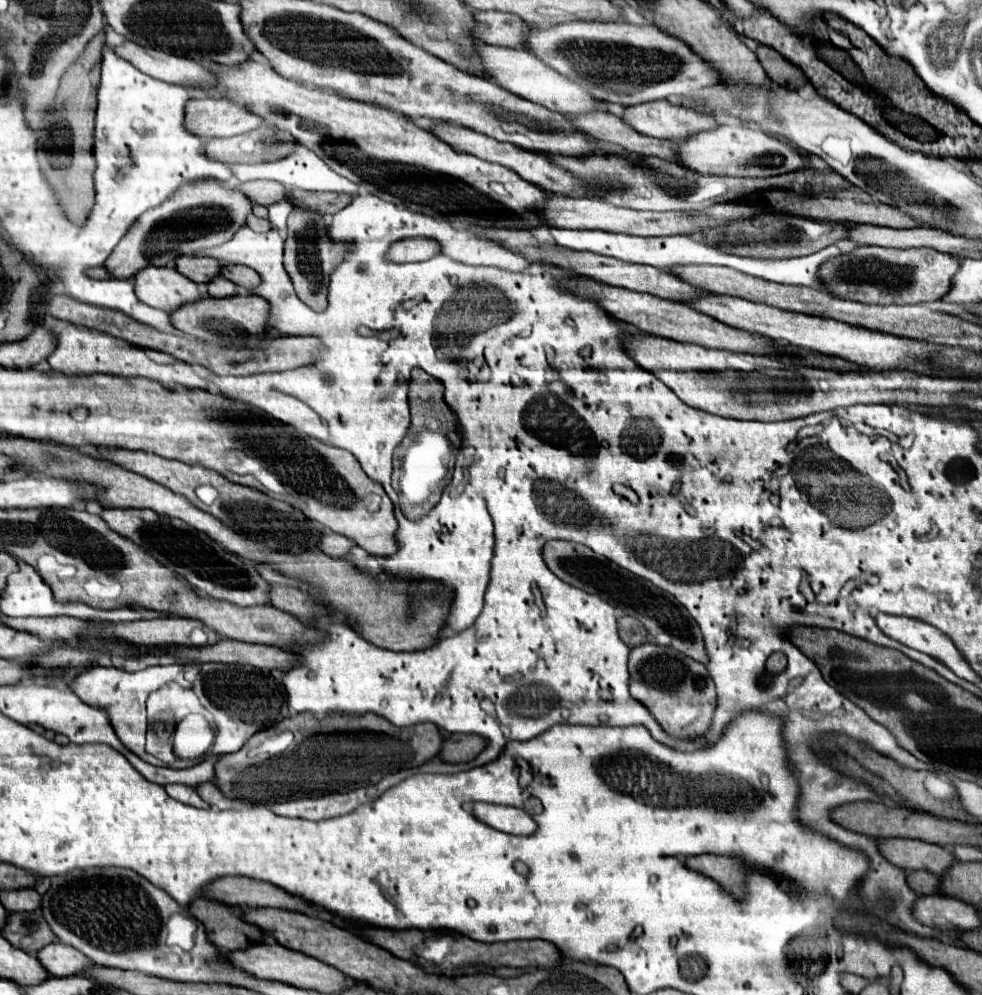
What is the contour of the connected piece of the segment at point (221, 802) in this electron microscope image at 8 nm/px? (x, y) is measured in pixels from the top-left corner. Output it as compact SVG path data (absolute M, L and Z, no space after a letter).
M202 782L202 784L198 784L196 786L196 792L198 792L198 796L204 800L204 802L208 802L210 806L218 806L218 808L222 808L222 810L226 810L226 808L232 808L232 802L216 788L216 784L212 784L212 782Z

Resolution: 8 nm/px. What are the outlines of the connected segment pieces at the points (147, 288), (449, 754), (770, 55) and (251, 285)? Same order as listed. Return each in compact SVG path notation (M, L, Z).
M150 266L136 276L136 296L148 306L174 312L186 304L208 298L208 292L178 270Z
M448 734L440 758L446 762L470 762L486 748L486 740L478 734Z
M760 46L756 50L758 54L758 60L762 62L768 78L776 84L786 84L790 88L800 88L802 84L808 82L808 78L804 76L804 72L796 66L796 64L790 64L780 52L776 52L774 48L770 46Z
M224 264L222 276L228 278L228 280L232 280L234 284L246 288L246 290L254 290L254 288L260 286L260 282L262 282L262 280L260 280L260 274L258 274L256 270L246 268L246 266L238 266L238 264L234 264L234 266Z

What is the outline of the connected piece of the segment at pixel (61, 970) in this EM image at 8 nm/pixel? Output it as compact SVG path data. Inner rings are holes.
M52 942L38 952L38 960L50 976L74 976L90 966L90 960L72 946Z

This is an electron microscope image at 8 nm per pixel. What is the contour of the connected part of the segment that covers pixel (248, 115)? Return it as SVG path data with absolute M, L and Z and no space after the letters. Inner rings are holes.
M200 98L186 104L186 126L202 138L246 134L264 124L264 118L230 98Z

